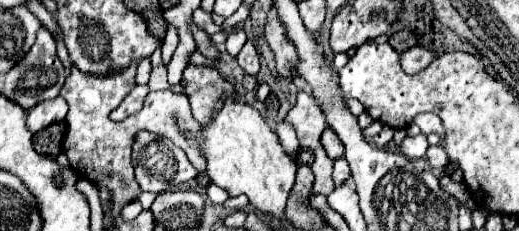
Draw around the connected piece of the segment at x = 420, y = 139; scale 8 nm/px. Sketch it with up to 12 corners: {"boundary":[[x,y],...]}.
{"boundary":[[407,136],[401,152],[409,160],[419,160],[427,152],[427,138]]}

